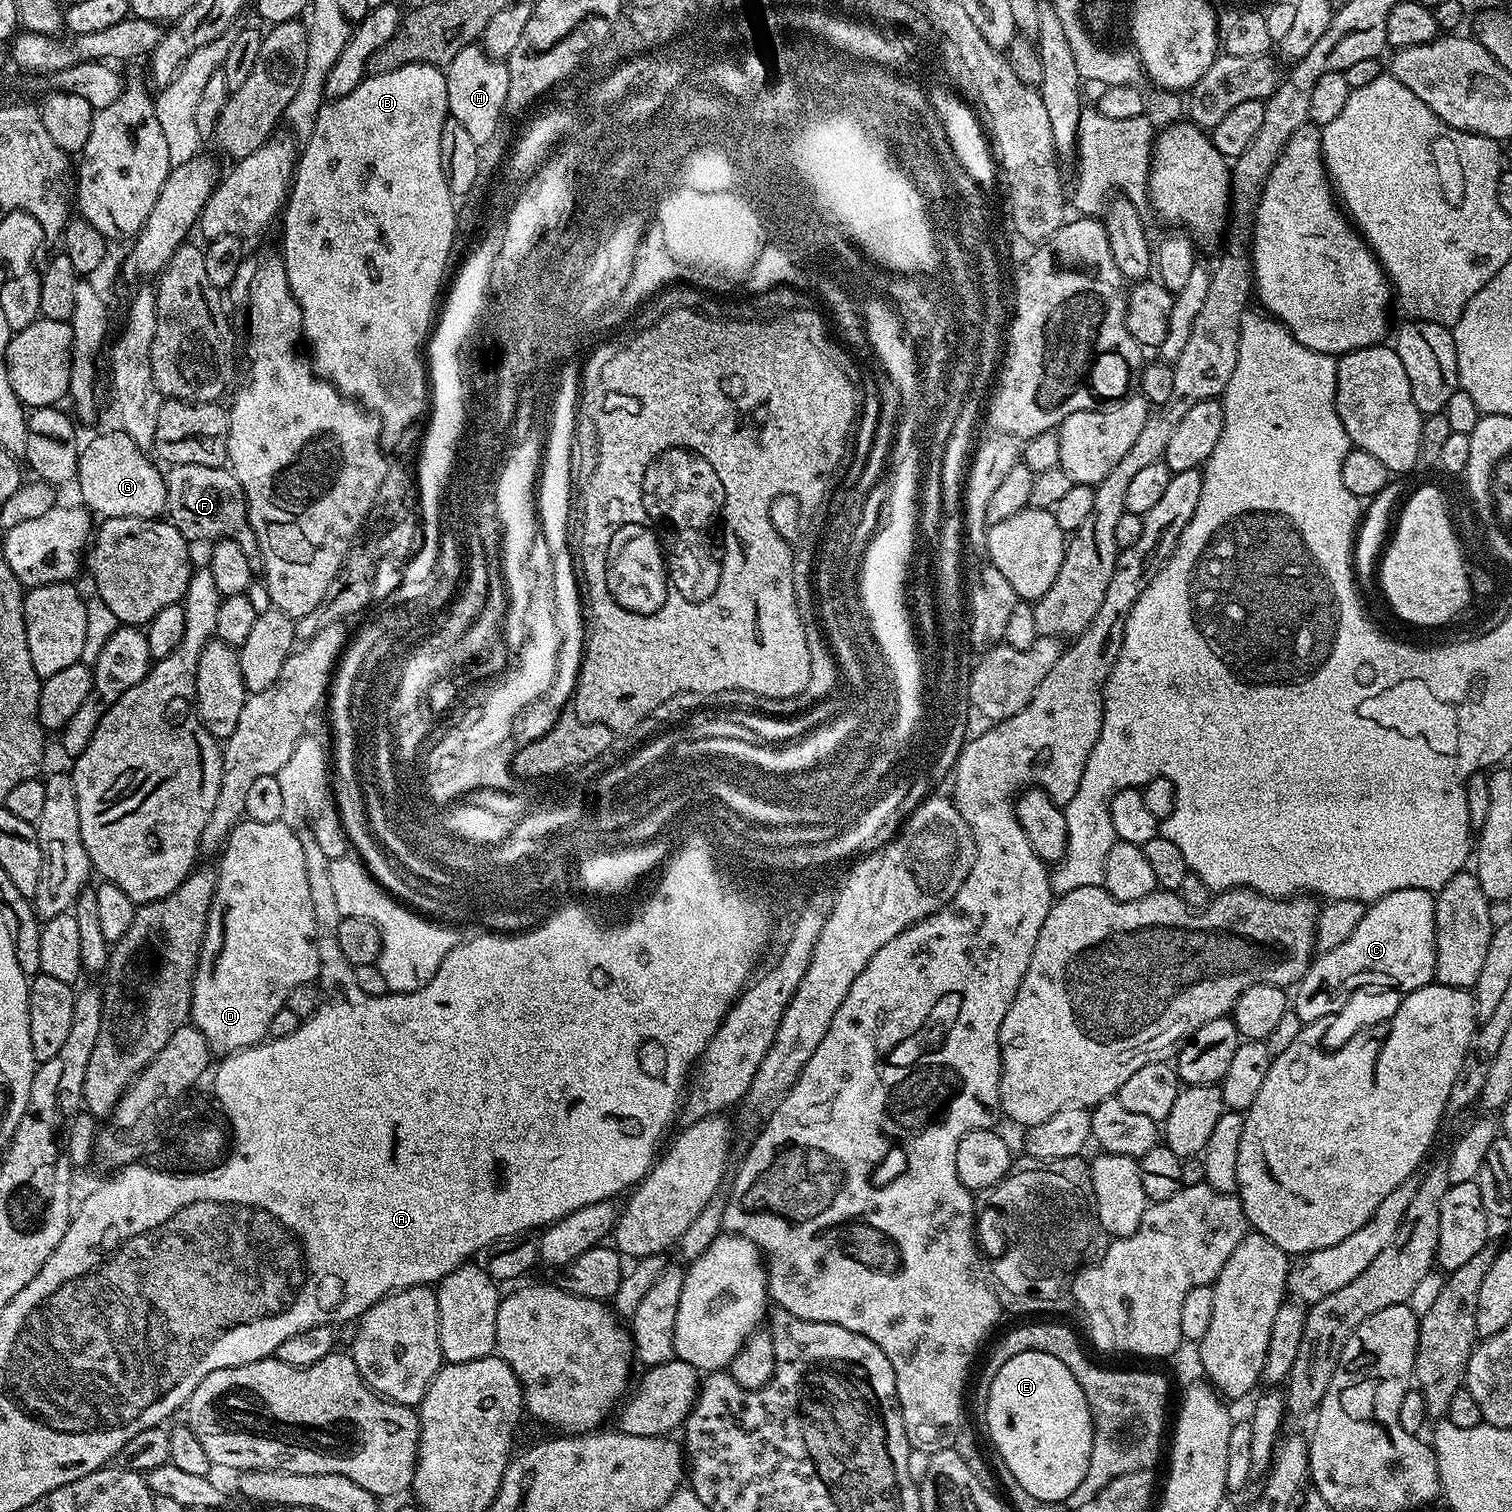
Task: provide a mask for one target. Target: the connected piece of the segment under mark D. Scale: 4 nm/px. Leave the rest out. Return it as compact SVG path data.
M243 819L232 827L219 853L220 868L218 867L216 880L216 895L212 898L212 905L208 911L208 931L204 933L204 942L200 950L200 961L196 964L196 973L192 975L192 1010L190 1023L193 1028L203 1034L213 1053L227 1054L239 1052L242 1048L249 1048L261 1043L268 1036L270 1022L274 1014L282 1010L288 1003L290 990L294 986L313 983L320 975L320 959L316 945L316 923L314 922L314 902L310 902L310 885L306 883L306 858L302 858L302 846L296 837L296 828L285 824L283 820L274 822L254 822Z

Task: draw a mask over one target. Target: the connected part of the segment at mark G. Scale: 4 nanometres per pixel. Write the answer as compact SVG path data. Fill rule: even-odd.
M119 430L104 432L101 436L94 437L85 448L83 445L79 449L79 454L74 484L75 487L80 487L80 496L84 499L81 500L83 507L89 512L100 518L146 518L147 520L155 520L165 515L165 473L159 472L152 465L153 457L145 449L134 446L134 442L130 442L125 432Z

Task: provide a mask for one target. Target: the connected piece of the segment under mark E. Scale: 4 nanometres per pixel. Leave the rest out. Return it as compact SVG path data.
M1037 1352L1014 1354L1014 1358L1010 1358L1010 1362L1006 1362L1006 1366L1002 1366L998 1370L998 1374L994 1375L982 1420L983 1423L988 1423L988 1436L992 1439L997 1454L1000 1455L998 1457L999 1463L1006 1465L1011 1474L1014 1474L1019 1486L1022 1486L1034 1498L1043 1500L1048 1504L1059 1505L1070 1494L1074 1494L1074 1490L1078 1490L1078 1485L1082 1483L1082 1478L1086 1478L1086 1470L1090 1466L1090 1450L1092 1449L1092 1415L1088 1409L1086 1394L1082 1394L1082 1386L1078 1386L1074 1374L1070 1374L1070 1370L1066 1370L1066 1366L1062 1366L1062 1362L1058 1362L1058 1358Z

